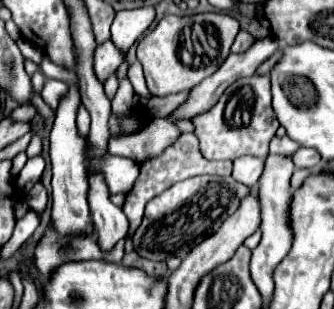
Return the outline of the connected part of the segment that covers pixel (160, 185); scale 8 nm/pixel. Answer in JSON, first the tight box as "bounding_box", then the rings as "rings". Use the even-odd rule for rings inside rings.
{"bounding_box":[122,134,232,232],"rings":[[[180,134],[178,140],[174,144],[170,144],[160,156],[148,158],[140,164],[140,176],[136,178],[136,184],[132,186],[132,190],[126,194],[126,202],[122,206],[122,212],[126,214],[126,218],[130,220],[130,232],[136,230],[136,226],[140,226],[142,216],[144,216],[144,206],[158,194],[162,194],[166,188],[170,188],[176,182],[188,180],[192,176],[198,174],[216,174],[216,176],[230,176],[232,172],[232,162],[210,162],[206,160],[200,150],[198,150],[198,138],[194,134]]]}

